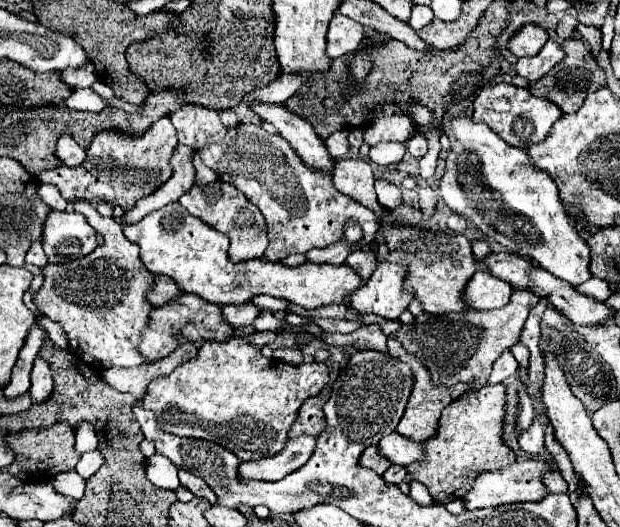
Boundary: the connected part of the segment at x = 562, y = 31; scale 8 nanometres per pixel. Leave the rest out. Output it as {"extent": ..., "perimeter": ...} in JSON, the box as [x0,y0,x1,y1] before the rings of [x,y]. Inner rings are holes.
{"extent":[556,16,578,40],"perimeter":[[[564,16],[556,26],[556,34],[558,38],[566,40],[573,36],[578,25],[578,20],[571,16]],[[570,34],[570,36],[568,35]]]}

